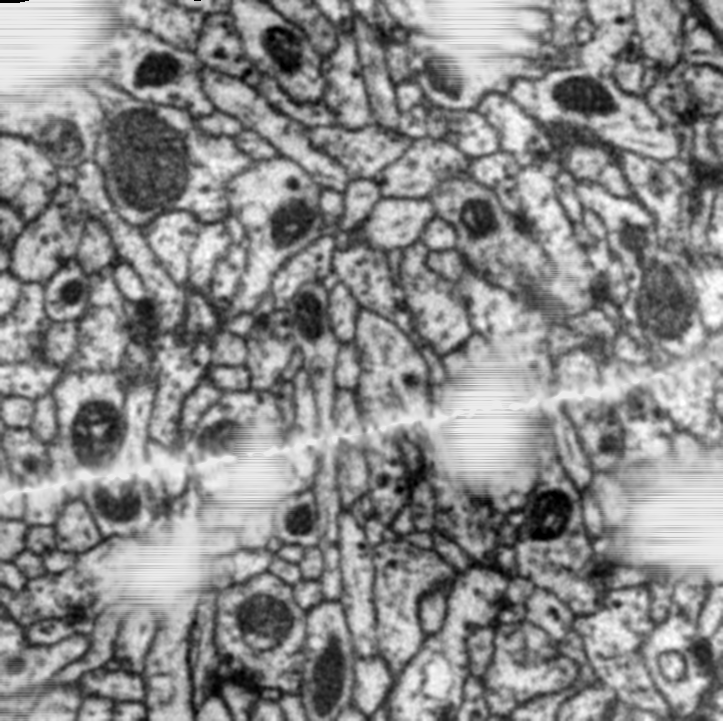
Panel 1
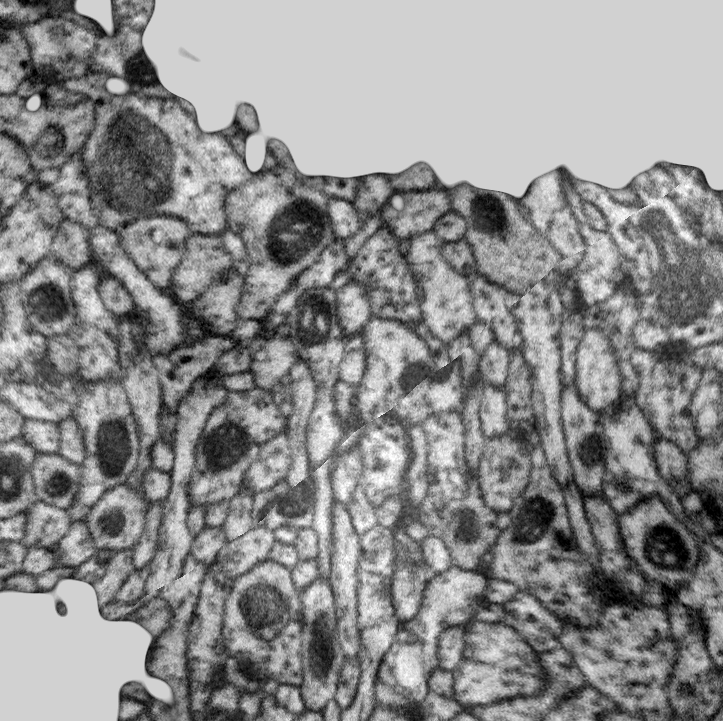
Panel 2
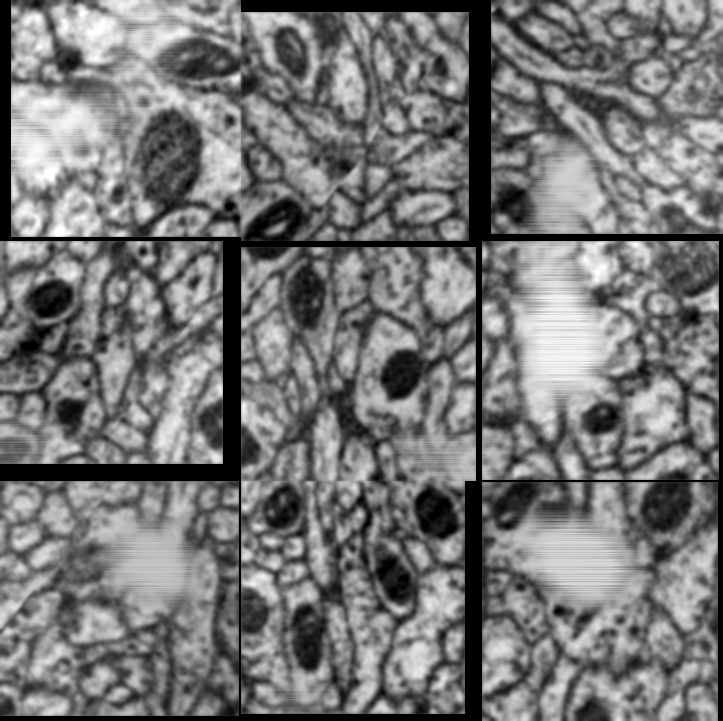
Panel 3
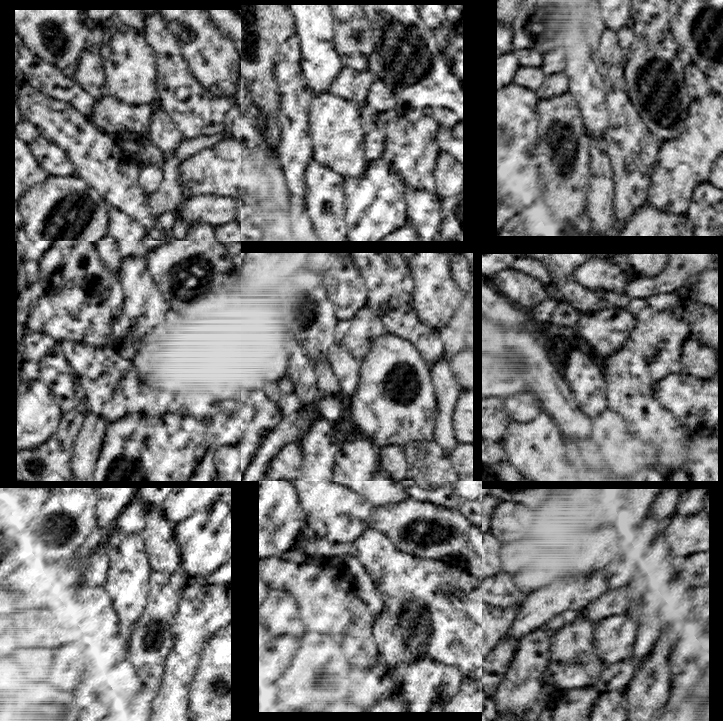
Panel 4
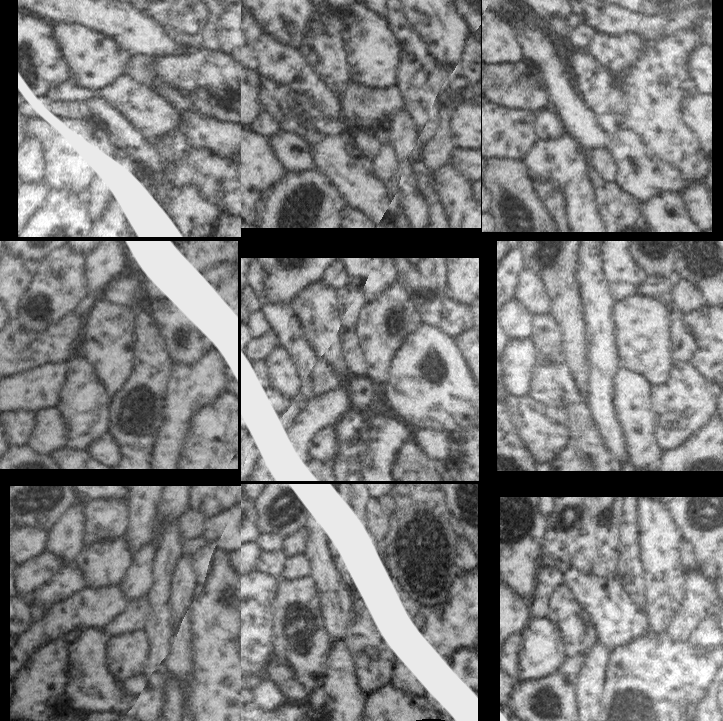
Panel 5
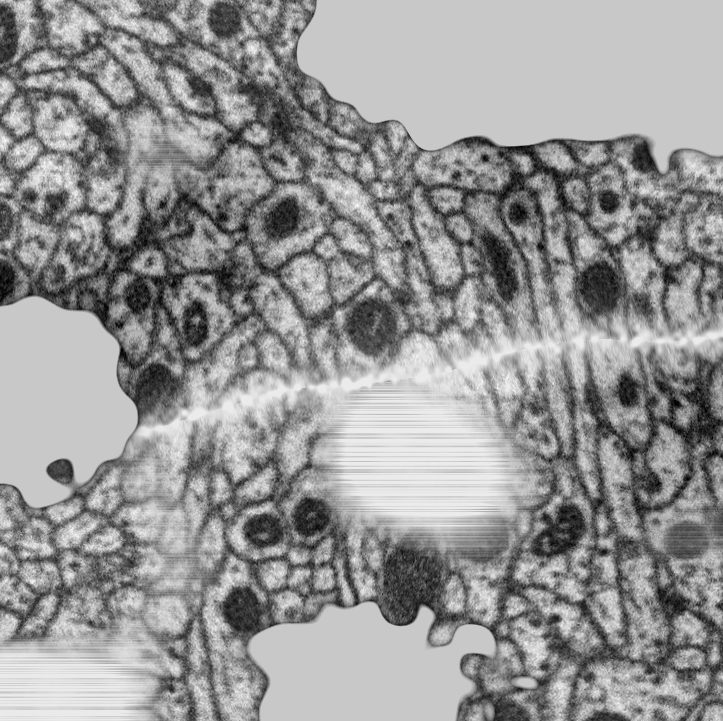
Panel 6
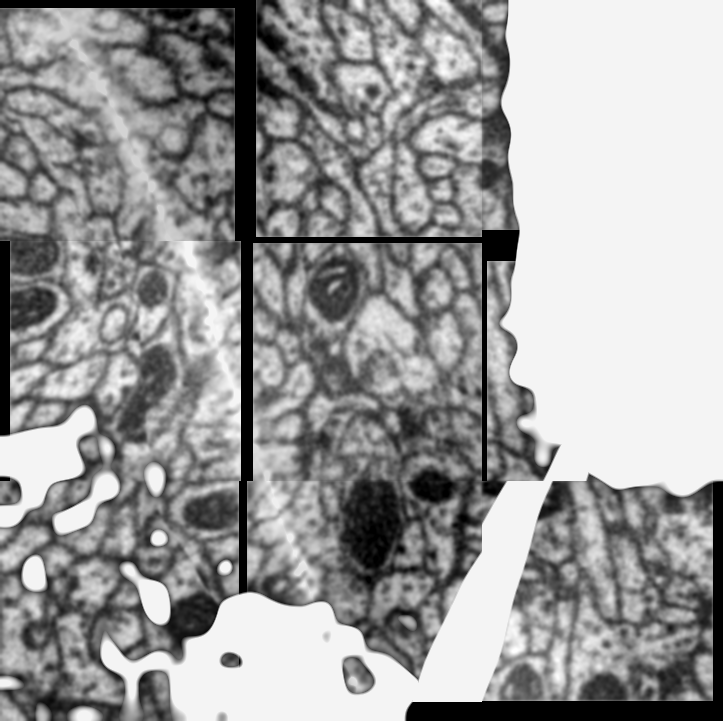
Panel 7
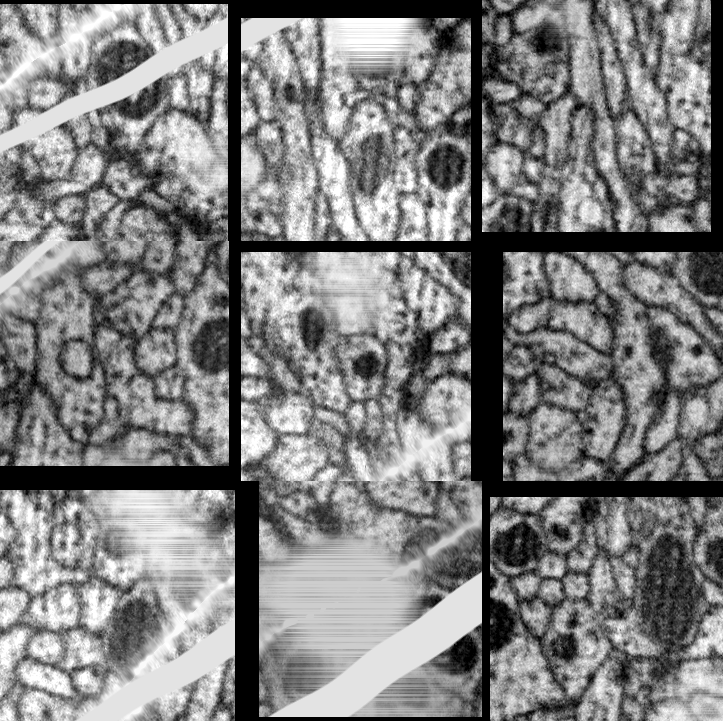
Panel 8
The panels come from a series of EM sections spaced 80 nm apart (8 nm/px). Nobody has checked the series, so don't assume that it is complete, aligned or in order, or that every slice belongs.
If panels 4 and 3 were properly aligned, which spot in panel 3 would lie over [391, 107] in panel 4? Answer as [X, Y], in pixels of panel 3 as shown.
[673, 310]

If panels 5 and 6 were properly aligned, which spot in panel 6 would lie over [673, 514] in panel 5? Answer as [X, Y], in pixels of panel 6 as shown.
[652, 546]

